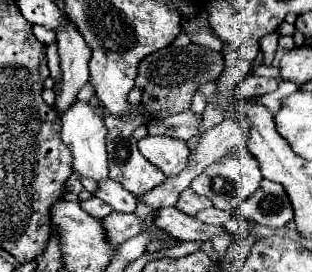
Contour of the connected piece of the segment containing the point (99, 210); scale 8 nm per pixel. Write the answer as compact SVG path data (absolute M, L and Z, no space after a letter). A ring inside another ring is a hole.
M92 196L90 200L86 200L86 202L80 202L80 206L90 214L90 216L94 216L94 218L106 218L110 212L112 212L112 208L106 204L106 202L100 202L96 196Z

